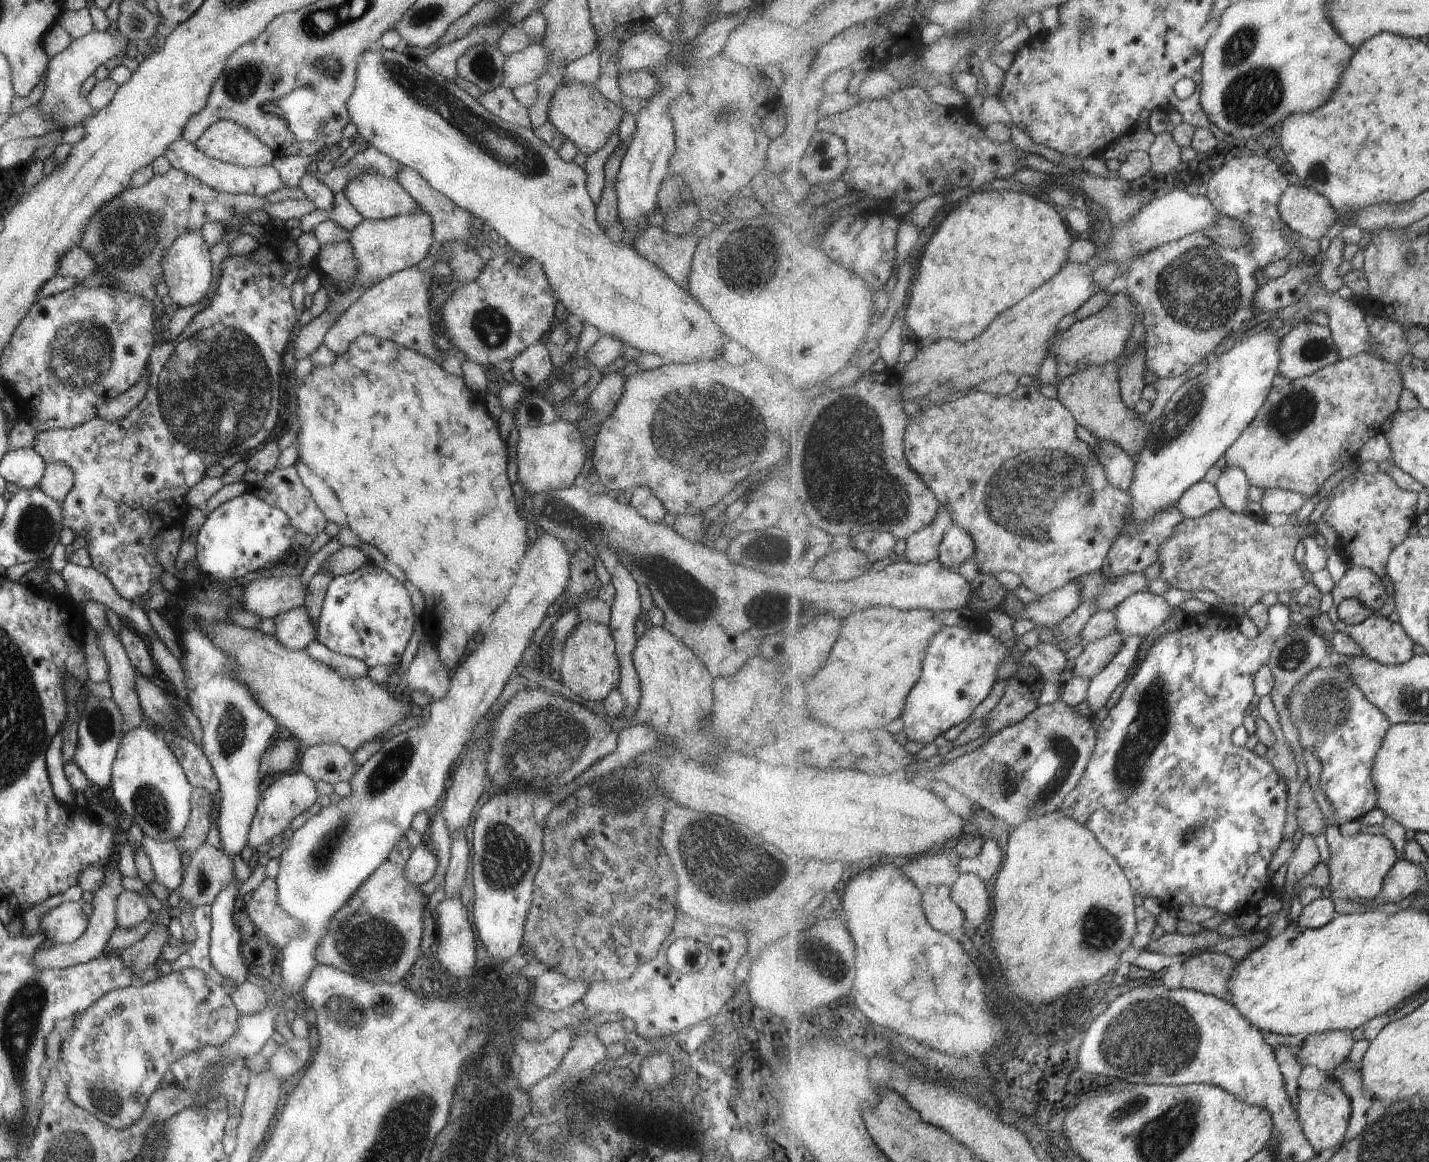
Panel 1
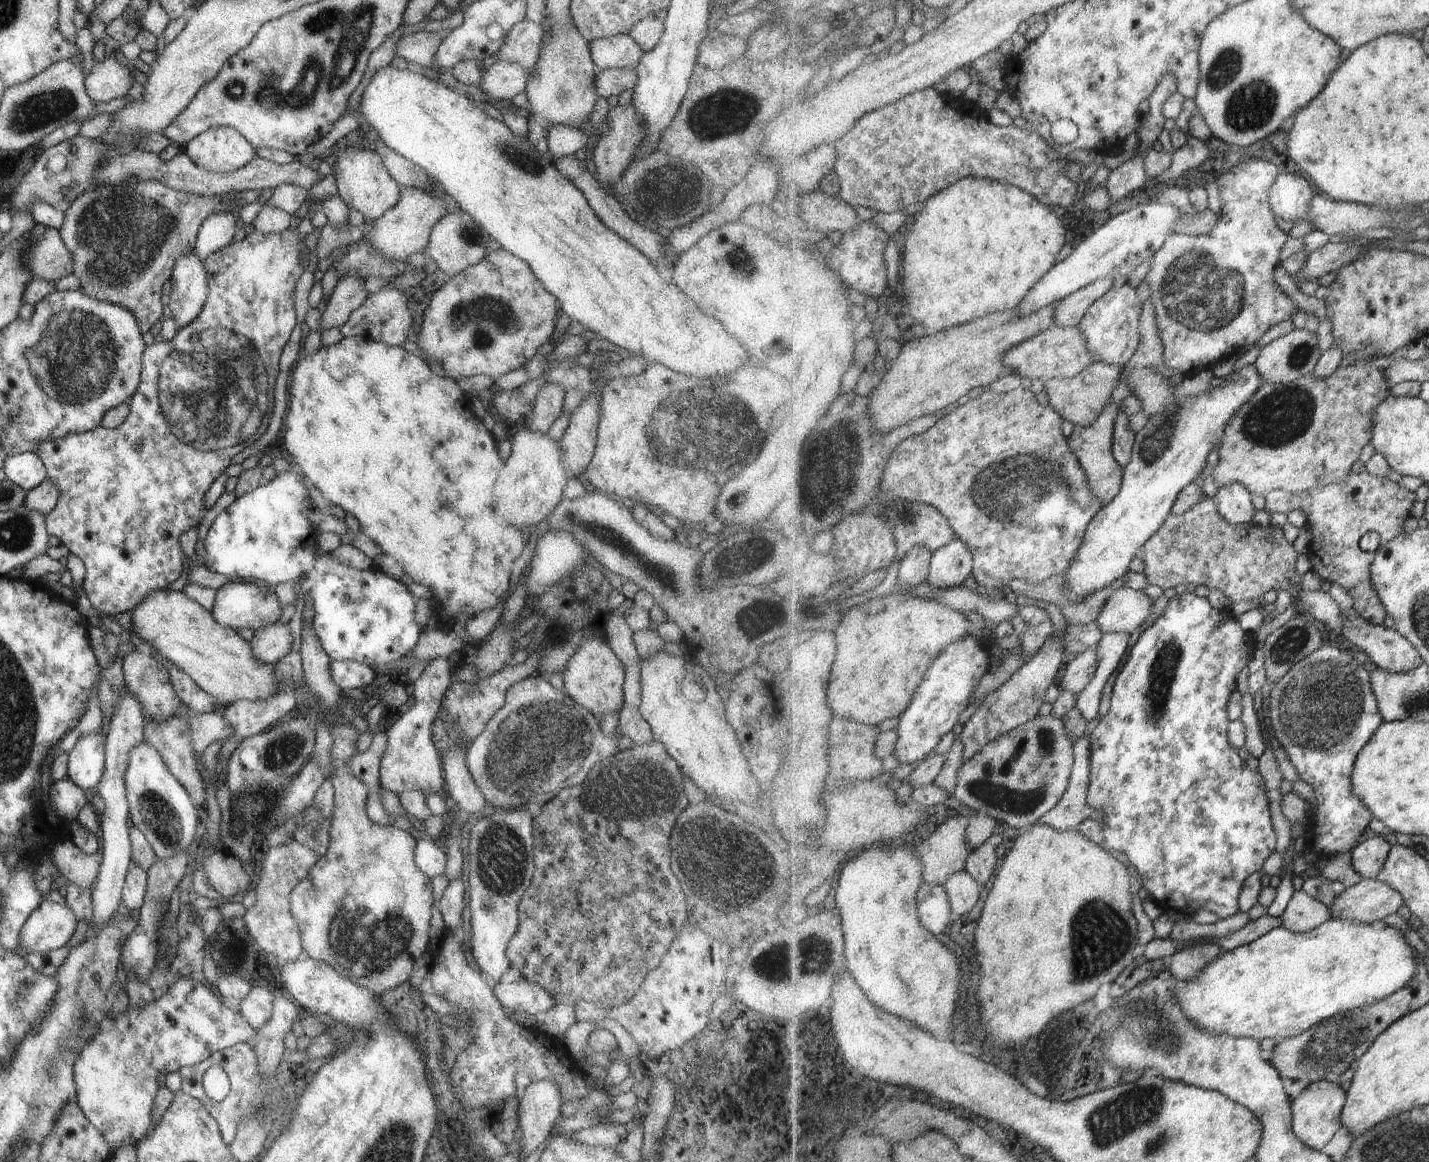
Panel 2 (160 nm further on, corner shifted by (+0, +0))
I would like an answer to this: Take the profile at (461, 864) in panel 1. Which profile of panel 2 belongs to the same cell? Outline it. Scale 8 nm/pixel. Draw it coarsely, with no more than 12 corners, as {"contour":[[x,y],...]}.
{"contour":[[450,880],[436,902],[445,932],[455,936],[463,912],[463,884]]}

